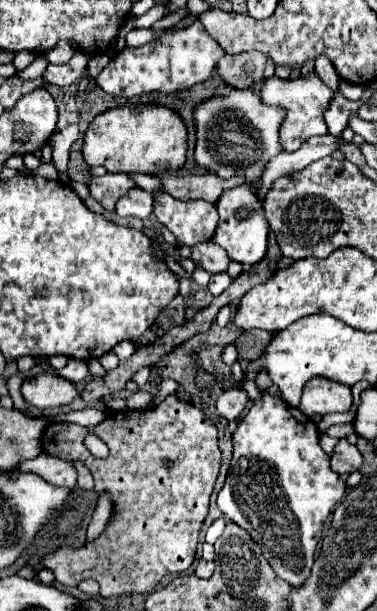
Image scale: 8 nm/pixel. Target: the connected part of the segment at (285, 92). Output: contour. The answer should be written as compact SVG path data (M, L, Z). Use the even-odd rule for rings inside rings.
M316 71L308 75L300 75L298 79L280 79L276 75L268 77L260 91L264 103L280 105L286 109L286 121L280 127L280 143L284 143L284 151L296 151L302 143L306 143L314 135L328 135L328 125L324 121L324 111L334 99L334 91L320 79Z

